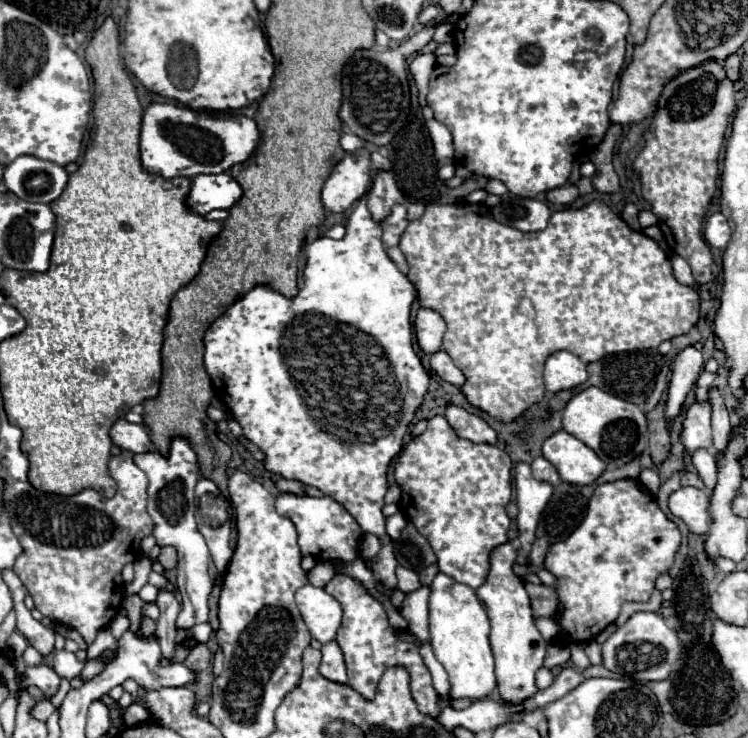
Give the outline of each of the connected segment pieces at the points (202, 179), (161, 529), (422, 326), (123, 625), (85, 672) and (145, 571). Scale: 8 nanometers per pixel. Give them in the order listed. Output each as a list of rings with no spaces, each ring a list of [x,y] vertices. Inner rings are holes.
[[[196,175],[186,197],[186,207],[196,215],[206,215],[214,209],[230,209],[242,197],[240,185],[232,175]]]
[[[174,439],[170,455],[164,457],[156,451],[134,455],[134,463],[146,473],[148,485],[148,513],[154,521],[154,539],[160,547],[172,545],[178,551],[178,591],[182,595],[182,611],[178,613],[178,629],[190,629],[196,623],[208,621],[208,597],[214,587],[214,577],[208,571],[210,553],[202,533],[196,527],[194,487],[200,479],[198,459],[188,439]]]
[[[420,309],[418,311],[416,321],[414,321],[414,331],[416,331],[418,347],[426,355],[440,351],[444,329],[446,329],[446,323],[444,323],[440,313],[436,313],[432,309]]]
[[[116,615],[114,621],[110,623],[110,631],[112,631],[112,635],[118,637],[118,639],[122,637],[122,633],[124,633],[128,627],[130,627],[130,619],[128,619],[126,615]]]
[[[96,657],[96,659],[88,659],[86,661],[86,665],[84,665],[84,669],[80,671],[80,679],[82,681],[90,681],[90,679],[94,679],[94,675],[98,675],[98,673],[102,673],[104,671],[104,667],[106,667],[106,661],[102,659],[102,657]]]
[[[143,556],[134,562],[135,575],[131,583],[126,585],[126,594],[138,594],[140,589],[147,584],[148,576],[152,569],[152,562],[147,556]]]

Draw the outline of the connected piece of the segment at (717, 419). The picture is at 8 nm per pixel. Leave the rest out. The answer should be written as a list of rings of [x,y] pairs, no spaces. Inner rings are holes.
[[[710,389],[710,401],[712,401],[712,429],[714,429],[712,451],[722,453],[722,451],[726,451],[726,443],[730,443],[732,425],[728,419],[728,411],[722,403],[722,397],[716,389]]]

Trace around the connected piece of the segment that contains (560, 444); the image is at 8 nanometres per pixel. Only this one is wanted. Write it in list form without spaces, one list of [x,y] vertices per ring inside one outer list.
[[[558,431],[542,445],[544,457],[556,467],[564,483],[584,487],[594,483],[606,469],[598,455],[566,431]]]

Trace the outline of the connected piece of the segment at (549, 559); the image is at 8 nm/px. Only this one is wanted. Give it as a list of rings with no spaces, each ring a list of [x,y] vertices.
[[[622,479],[596,487],[588,505],[588,513],[580,527],[564,543],[554,543],[544,559],[544,567],[558,579],[556,593],[560,599],[560,609],[554,615],[554,621],[560,629],[558,639],[562,643],[590,643],[606,625],[616,621],[624,601],[648,601],[658,575],[666,573],[672,567],[678,547],[678,527],[666,519],[654,497],[642,489],[638,481]]]

